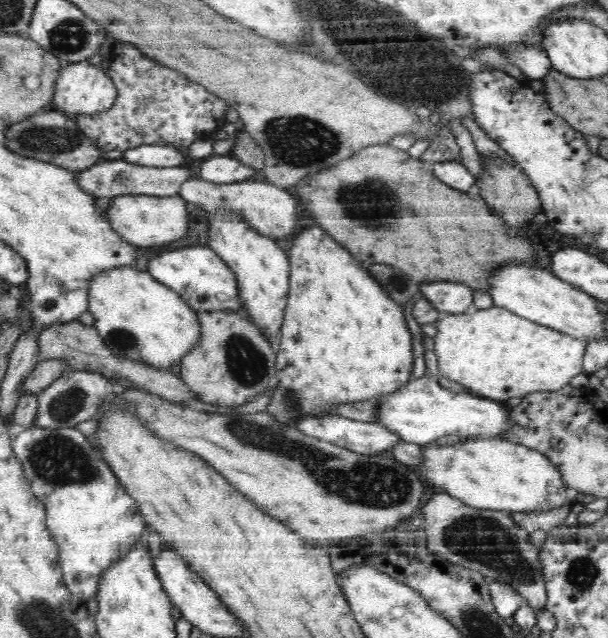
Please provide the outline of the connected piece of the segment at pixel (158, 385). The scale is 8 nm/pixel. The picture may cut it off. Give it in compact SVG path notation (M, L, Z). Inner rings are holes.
M78 320L66 323L54 323L54 325L44 326L43 329L36 331L38 340L38 357L40 361L50 359L61 359L67 363L68 370L86 370L95 372L115 382L128 380L132 382L134 388L144 392L154 393L167 401L183 406L183 402L189 399L198 399L195 393L191 392L183 384L180 375L175 375L167 369L154 369L138 361L128 360L119 355L114 355L110 348L104 344L104 339L98 335L98 330L92 326L82 324Z

